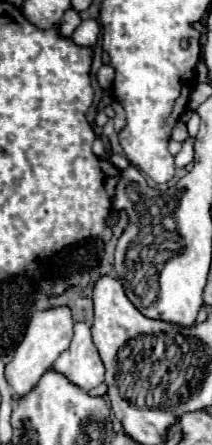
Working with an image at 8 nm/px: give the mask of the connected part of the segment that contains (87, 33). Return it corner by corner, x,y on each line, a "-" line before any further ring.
83,20
81,26
73,32
73,40
79,44
79,46
93,48
99,37
99,23
97,20

